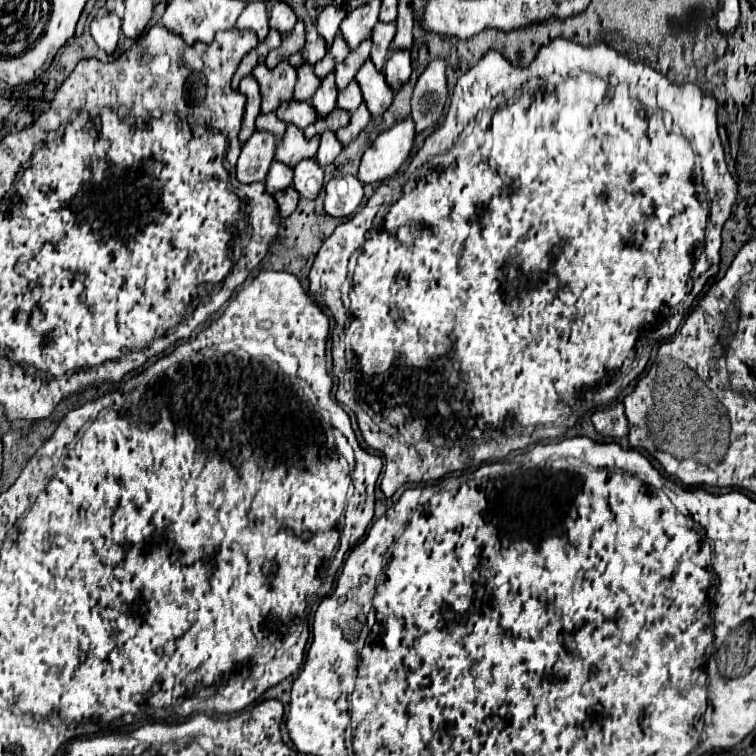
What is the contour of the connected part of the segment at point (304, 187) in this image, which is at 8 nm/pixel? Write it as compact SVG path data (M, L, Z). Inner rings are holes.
M306 159L302 163L298 163L294 167L294 179L292 179L292 187L306 199L316 199L316 195L320 193L324 185L324 173L318 167L318 163L314 163L314 159Z

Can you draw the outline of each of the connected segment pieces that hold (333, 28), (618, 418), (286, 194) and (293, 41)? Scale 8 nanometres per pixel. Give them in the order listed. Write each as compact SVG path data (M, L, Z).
M324 7L324 11L318 15L316 19L316 29L318 29L318 35L326 41L326 47L330 49L332 47L332 41L338 33L338 27L342 23L342 19L346 17L346 11L344 9L338 9L338 7Z
M618 403L614 407L608 407L604 411L596 411L592 415L592 425L596 429L596 433L600 433L602 437L612 437L612 439L620 439L628 435L628 421L624 417L624 405Z
M288 187L288 189L284 189L284 191L274 193L272 197L274 197L276 205L278 205L278 215L280 215L280 217L288 217L288 215L294 213L300 195L298 195L292 187Z
M298 21L298 23L294 25L294 29L290 31L290 35L286 35L286 37L282 39L278 51L280 51L280 57L282 57L282 59L288 59L290 55L302 51L302 47L304 47L304 23Z

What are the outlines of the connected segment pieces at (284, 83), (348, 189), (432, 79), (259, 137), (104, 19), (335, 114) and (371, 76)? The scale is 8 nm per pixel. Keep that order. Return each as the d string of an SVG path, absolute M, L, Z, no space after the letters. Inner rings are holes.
M280 61L274 69L268 69L266 65L260 63L252 71L252 77L260 85L262 113L276 111L280 107L280 103L292 99L296 69L288 61Z
M354 175L332 177L326 187L324 197L324 211L330 217L348 217L358 211L364 199L364 185L358 183Z
M436 59L426 67L426 71L416 81L414 95L410 101L412 105L410 117L414 121L416 133L422 133L424 129L438 125L442 117L442 109L448 97L444 73L446 73L446 61Z
M256 131L244 145L236 163L236 179L240 183L264 181L272 165L276 139L266 131Z
M116 13L98 15L90 23L90 31L96 45L104 49L108 55L112 55L118 43L118 35L120 35L120 17Z
M334 109L330 115L326 115L326 119L318 119L318 121L314 123L314 127L316 127L318 135L320 135L320 133L324 133L324 131L338 131L338 129L344 127L348 121L350 121L350 115L348 115L346 111Z
M370 59L358 69L354 81L358 83L362 99L372 115L382 115L390 107L394 93L390 93L390 89L386 87L386 79L382 79L382 73L376 71Z

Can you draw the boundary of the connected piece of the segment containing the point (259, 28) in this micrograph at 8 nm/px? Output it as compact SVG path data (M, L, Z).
M262 1L248 3L246 9L242 11L242 15L236 21L236 29L240 29L240 31L244 31L244 29L254 31L258 35L258 39L264 41L268 31L270 31L266 19L268 19L268 7L266 7L266 3L262 3Z

